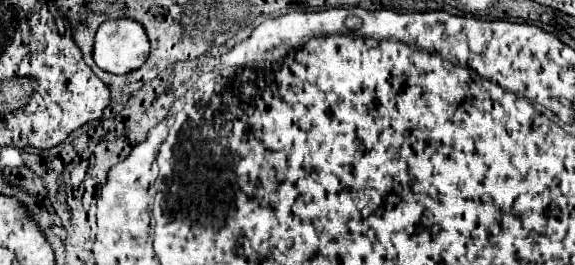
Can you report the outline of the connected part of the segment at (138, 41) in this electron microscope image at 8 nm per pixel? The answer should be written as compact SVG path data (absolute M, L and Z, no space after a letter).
M131 18L105 20L93 44L95 64L111 74L127 74L143 66L149 56L149 40L143 26Z

